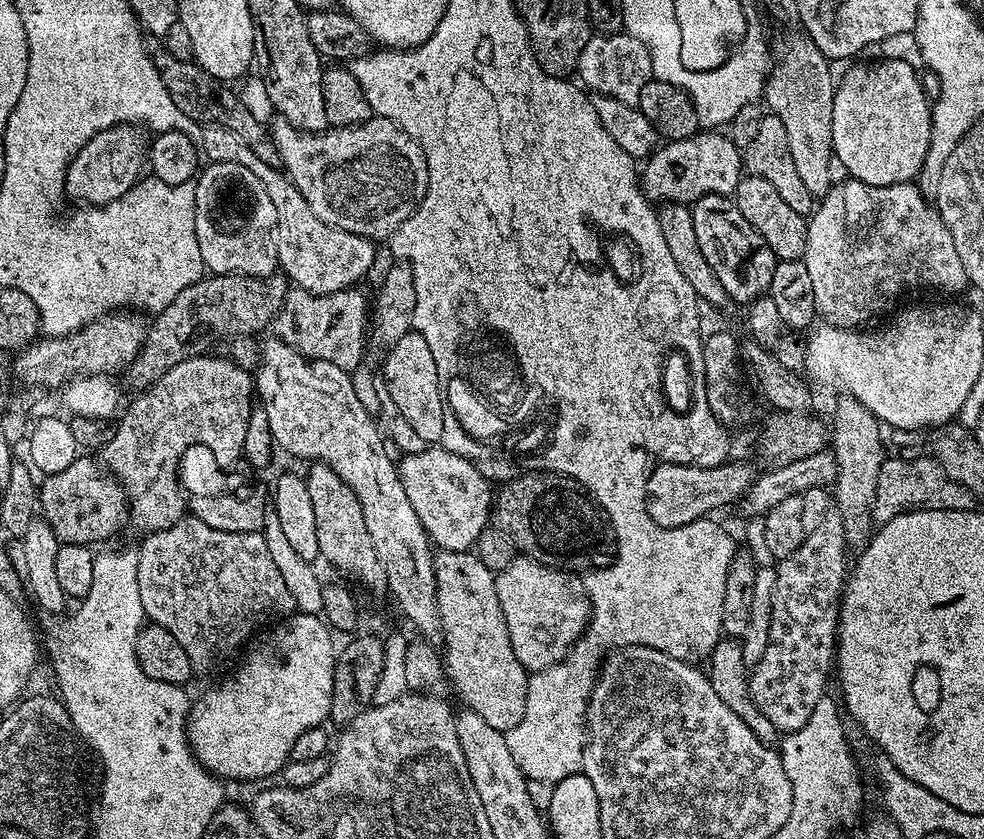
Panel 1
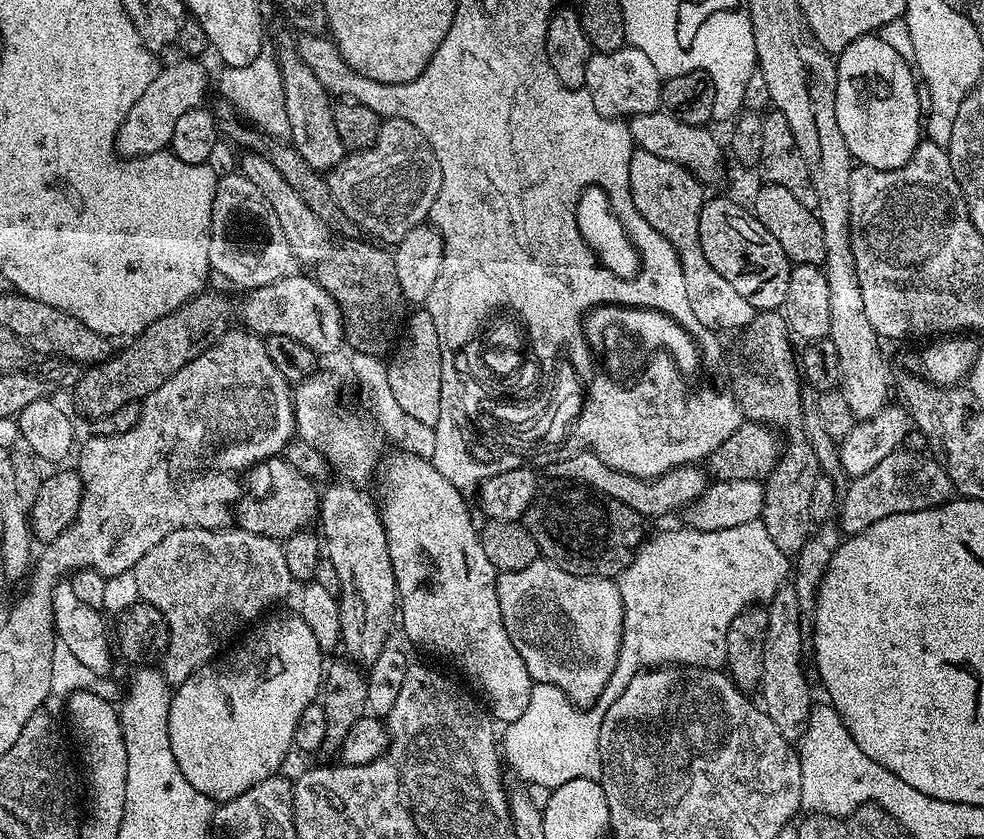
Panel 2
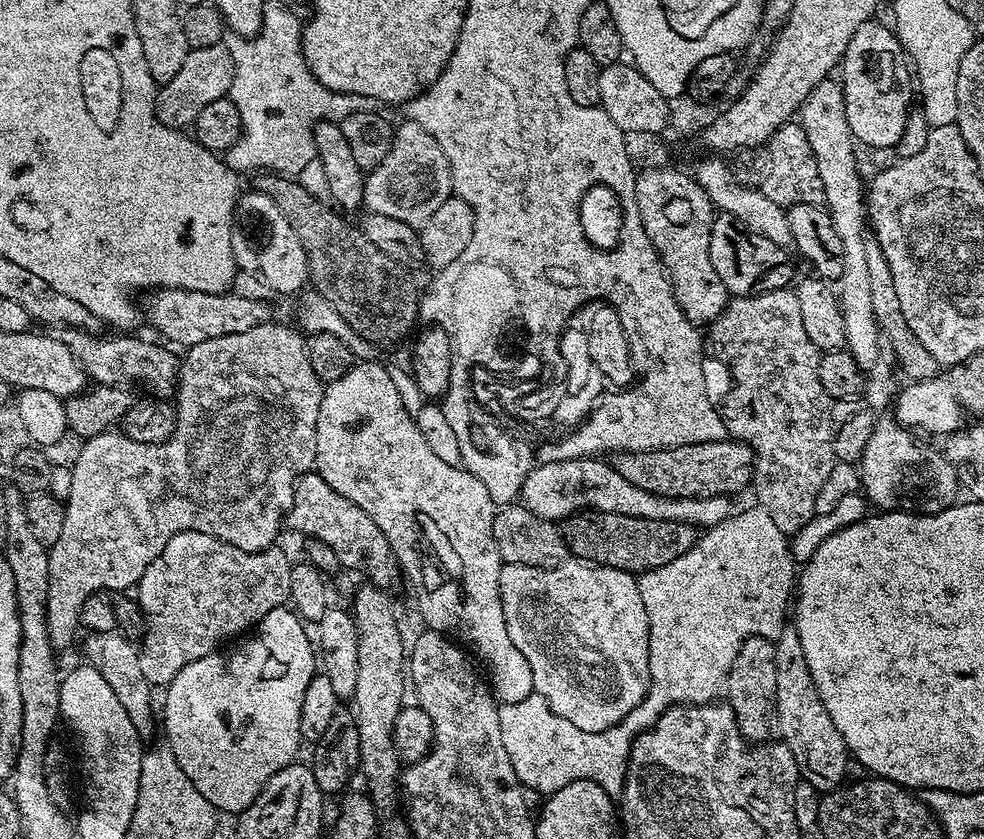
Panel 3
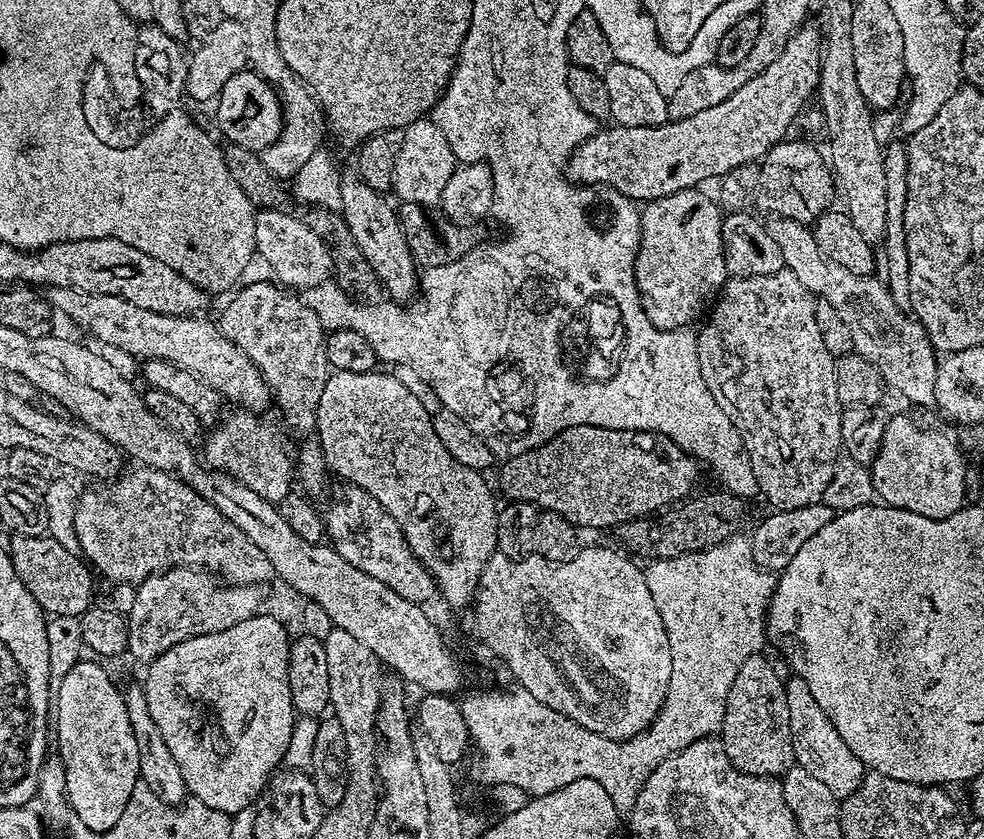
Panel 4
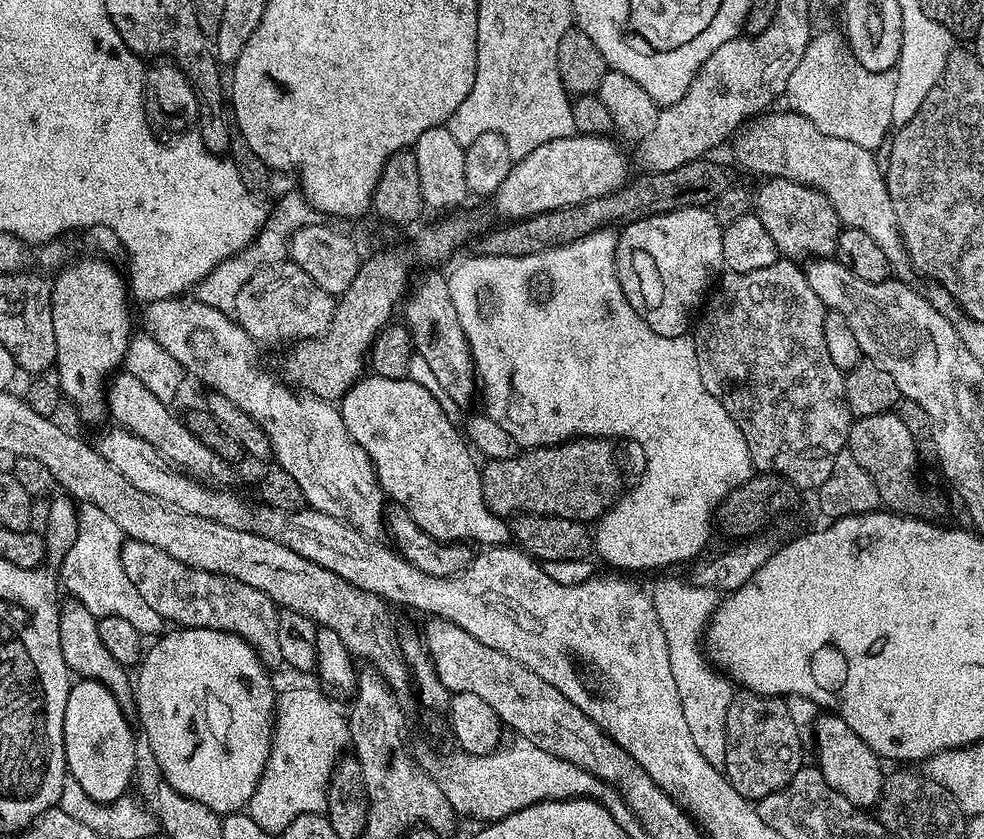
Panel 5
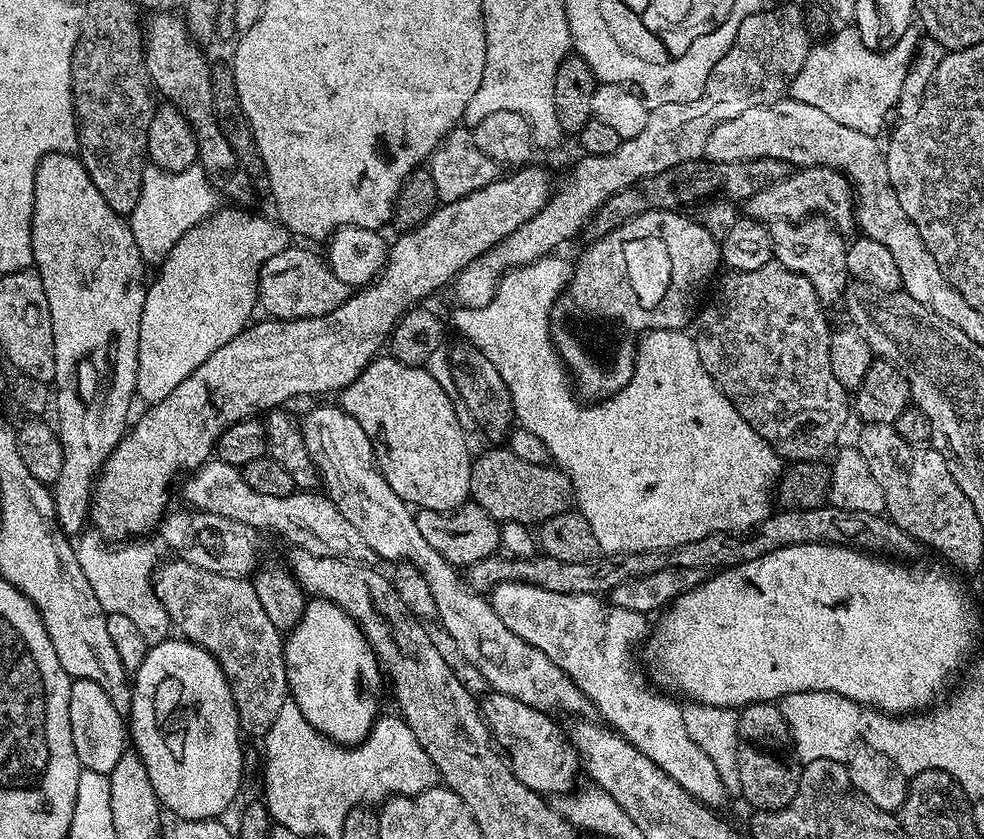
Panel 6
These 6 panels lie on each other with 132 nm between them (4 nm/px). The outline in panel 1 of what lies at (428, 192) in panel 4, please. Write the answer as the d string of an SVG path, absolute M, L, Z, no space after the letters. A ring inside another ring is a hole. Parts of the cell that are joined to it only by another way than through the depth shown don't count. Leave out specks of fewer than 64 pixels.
M373 114L361 124L329 127L323 132L300 132L276 118L271 121L270 135L288 179L306 198L310 210L335 228L380 242L410 218L426 194L428 167L422 146L384 116Z

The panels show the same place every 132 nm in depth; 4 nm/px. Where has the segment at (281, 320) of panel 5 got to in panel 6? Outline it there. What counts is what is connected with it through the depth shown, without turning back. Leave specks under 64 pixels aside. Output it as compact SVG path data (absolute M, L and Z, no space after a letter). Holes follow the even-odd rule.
M289 246L280 254L274 254L260 270L259 307L265 308L269 317L278 320L297 320L307 316L330 314L347 302L350 285L342 282L323 255L308 248Z

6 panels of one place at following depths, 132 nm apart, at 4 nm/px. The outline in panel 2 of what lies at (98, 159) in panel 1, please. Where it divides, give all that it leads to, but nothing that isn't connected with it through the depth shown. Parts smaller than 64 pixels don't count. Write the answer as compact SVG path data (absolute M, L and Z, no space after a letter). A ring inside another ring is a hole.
M180 58L178 60L180 61L177 64L172 64L169 68L161 67L157 71L154 82L150 82L150 86L146 86L146 90L142 90L142 98L138 98L138 102L134 102L134 106L130 106L122 126L116 131L115 151L121 157L135 158L165 151L171 145L174 126L177 124L178 118L182 118L182 114L186 114L186 110L194 110L205 103L204 95L208 92L207 70L199 64L201 63L199 59Z

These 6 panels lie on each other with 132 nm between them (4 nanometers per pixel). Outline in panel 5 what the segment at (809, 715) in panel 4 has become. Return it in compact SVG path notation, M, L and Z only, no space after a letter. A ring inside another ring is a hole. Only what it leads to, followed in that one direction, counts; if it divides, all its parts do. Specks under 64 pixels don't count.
M821 715L814 732L815 736L816 752L820 755L818 767L826 782L830 782L830 786L838 789L856 807L871 809L884 791L886 772L885 769L880 769L880 757L870 750L870 746L866 746L866 742L862 742L862 738L858 738L858 734L854 734L854 730L846 726L846 722L840 716Z

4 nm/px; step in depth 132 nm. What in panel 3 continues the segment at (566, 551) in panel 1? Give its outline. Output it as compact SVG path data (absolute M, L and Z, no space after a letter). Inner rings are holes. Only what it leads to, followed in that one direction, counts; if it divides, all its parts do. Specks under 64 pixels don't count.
M585 510L576 512L563 521L564 541L575 559L589 560L592 564L605 564L623 572L643 574L674 562L690 551L698 539L693 524L658 521L654 518L626 518L626 514L606 514Z

